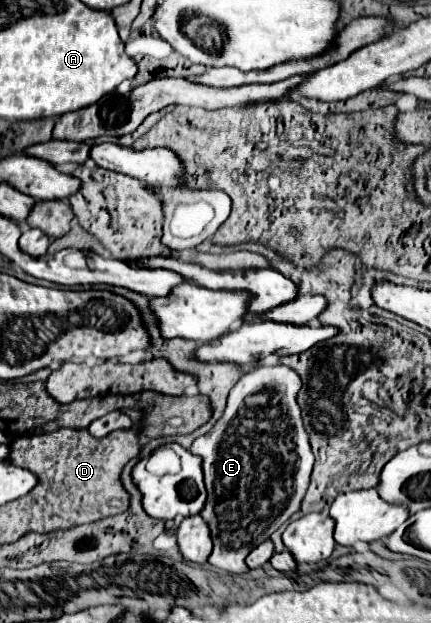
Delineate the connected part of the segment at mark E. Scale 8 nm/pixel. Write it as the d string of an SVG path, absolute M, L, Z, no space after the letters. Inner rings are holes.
M285 365L255 367L231 389L227 407L213 429L191 445L191 451L203 457L207 501L201 517L211 529L213 553L209 563L217 569L249 571L245 557L301 507L315 457L295 399L299 389L301 379L293 369ZM255 393L269 393L271 407L247 409L245 399Z

